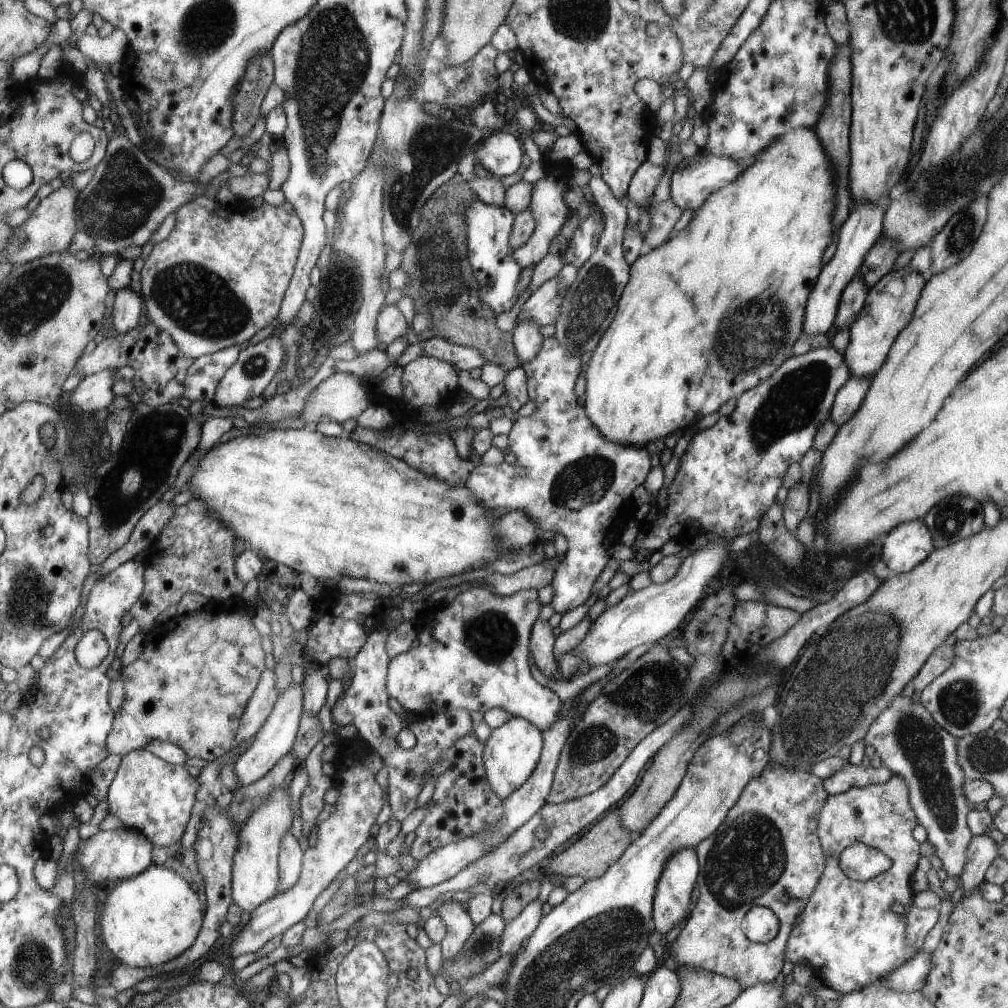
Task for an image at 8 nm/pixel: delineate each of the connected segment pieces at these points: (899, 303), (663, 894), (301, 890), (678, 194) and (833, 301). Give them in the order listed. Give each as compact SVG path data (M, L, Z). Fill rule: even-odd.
M895 269L889 274L882 276L873 287L870 288L865 304L861 307L859 314L853 324L850 324L849 342L847 343L844 360L851 375L858 377L871 377L881 370L882 364L886 362L890 346L897 338L899 331L910 322L917 300L925 286L926 280L923 274L911 269Z
M682 848L676 851L666 863L666 868L656 885L654 894L654 923L655 930L665 936L676 924L684 922L688 917L689 902L691 902L691 888L696 882L699 872L696 852L693 848Z
M353 732L350 738L342 739L336 747L336 755L329 762L334 766L334 776L329 778L333 780L339 797L319 818L309 837L309 848L302 852L302 865L297 882L282 893L264 900L250 912L248 922L233 936L225 950L228 954L227 961L239 954L261 949L270 938L283 933L291 925L305 918L315 897L349 864L355 850L367 840L369 828L383 806L381 786L375 782L375 775L369 774L365 768L365 758L370 746Z
M703 154L693 156L694 162L683 171L673 171L670 177L670 199L676 207L697 211L698 206L715 189L729 184L745 166L750 165L758 154L741 161Z
M855 203L849 214L840 224L835 241L835 253L822 268L821 274L809 294L803 320L803 332L807 334L824 334L831 328L837 312L837 305L848 282L860 270L860 266L869 247L879 238L882 232L884 210L873 203Z

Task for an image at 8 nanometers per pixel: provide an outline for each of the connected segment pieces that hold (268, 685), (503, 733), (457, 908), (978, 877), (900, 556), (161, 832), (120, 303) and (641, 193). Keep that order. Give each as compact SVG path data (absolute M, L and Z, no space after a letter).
M263 671L254 694L250 696L249 702L246 704L241 722L238 724L238 730L235 731L234 743L236 745L239 745L250 736L254 736L263 721L269 716L277 697L273 671Z
M511 717L501 726L491 729L488 738L482 748L482 763L486 782L493 791L493 794L502 800L502 802L513 791L517 791L530 775L533 774L535 765L538 762L538 756L542 750L542 731L538 729L531 721L525 720L523 717Z
M445 901L436 910L437 916L446 924L446 934L440 943L442 958L452 959L460 953L474 924L459 901Z
M973 835L967 845L965 856L966 861L963 865L958 881L961 882L963 895L971 889L977 888L983 881L983 874L987 866L993 862L998 855L997 844L989 836Z
M907 522L889 532L883 542L882 560L891 574L904 573L917 566L934 550L933 540L925 524Z
M137 749L122 758L107 802L110 814L119 818L125 828L138 831L153 846L163 848L179 842L185 834L197 792L198 781L187 773L185 766L168 763L145 749Z
M131 286L116 290L113 302L113 322L116 334L131 330L143 312L142 300Z
M649 161L643 163L626 188L626 198L635 202L638 208L647 208L653 196L653 190L664 172L666 172L665 165L655 166Z

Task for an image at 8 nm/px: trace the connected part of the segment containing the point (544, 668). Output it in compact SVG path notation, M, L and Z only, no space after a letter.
M539 619L530 628L529 636L531 658L536 668L549 680L550 676L558 671L558 666L555 666L551 653L554 641L551 629L547 621Z

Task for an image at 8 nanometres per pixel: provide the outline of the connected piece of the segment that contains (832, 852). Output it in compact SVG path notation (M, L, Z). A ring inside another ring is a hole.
M891 775L884 783L852 787L844 793L829 795L818 814L818 840L821 844L826 866L818 878L808 903L793 926L787 943L784 960L791 964L797 961L807 963L813 976L820 978L825 986L839 995L861 988L901 966L917 949L906 942L906 912L913 906L909 894L909 878L917 868L919 844L911 838L911 830L918 823L910 807L906 784L902 777ZM855 843L863 843L879 849L890 860L890 865L866 881L854 881L847 878L838 865L838 856L844 848Z

